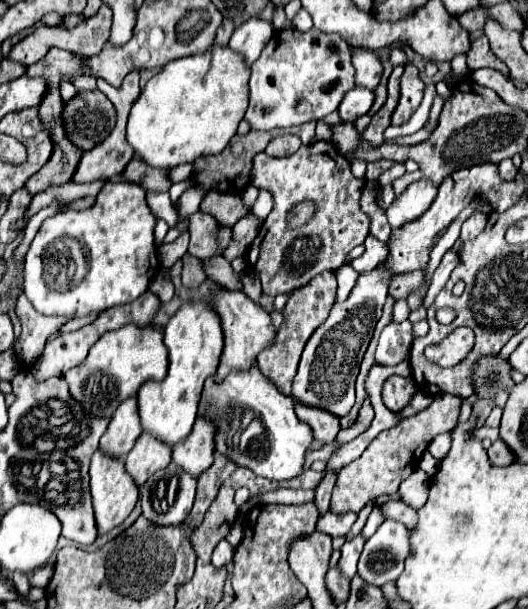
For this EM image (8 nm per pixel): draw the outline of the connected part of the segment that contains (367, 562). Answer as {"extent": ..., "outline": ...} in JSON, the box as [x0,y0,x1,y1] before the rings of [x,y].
{"extent":[358,519,410,587],"outline":[[[386,519],[378,531],[366,541],[358,561],[358,573],[370,585],[382,587],[388,581],[396,581],[404,571],[404,561],[410,557],[410,535],[408,529]]]}

